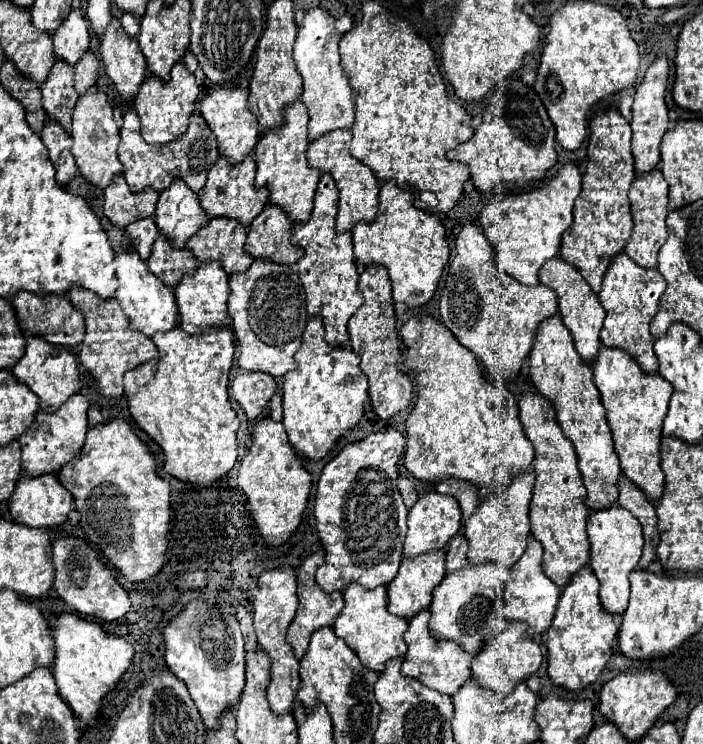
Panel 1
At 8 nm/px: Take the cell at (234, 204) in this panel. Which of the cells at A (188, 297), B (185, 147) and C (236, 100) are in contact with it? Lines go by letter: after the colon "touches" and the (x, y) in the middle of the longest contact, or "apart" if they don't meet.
A: apart
B: touches (207, 174)
C: touches (238, 161)

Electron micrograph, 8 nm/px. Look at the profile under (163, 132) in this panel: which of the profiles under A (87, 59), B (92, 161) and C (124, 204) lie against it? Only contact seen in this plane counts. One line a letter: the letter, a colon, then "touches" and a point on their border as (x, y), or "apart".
A: apart
B: apart
C: apart

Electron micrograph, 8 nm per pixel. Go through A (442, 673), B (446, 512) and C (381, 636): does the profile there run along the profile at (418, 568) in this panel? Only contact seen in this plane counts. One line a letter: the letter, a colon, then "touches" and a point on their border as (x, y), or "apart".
A: touches (418, 611)
B: touches (424, 551)
C: touches (387, 607)

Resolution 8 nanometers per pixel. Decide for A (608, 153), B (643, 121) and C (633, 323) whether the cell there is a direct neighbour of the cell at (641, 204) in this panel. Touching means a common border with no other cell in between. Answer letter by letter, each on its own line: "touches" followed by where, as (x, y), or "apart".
A: touches (630, 212)
B: touches (646, 171)
C: touches (637, 263)

